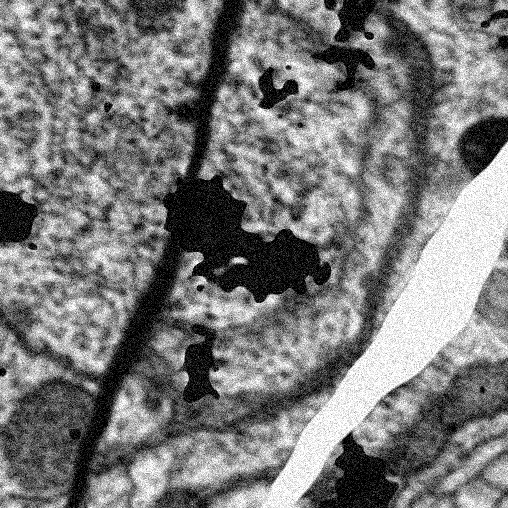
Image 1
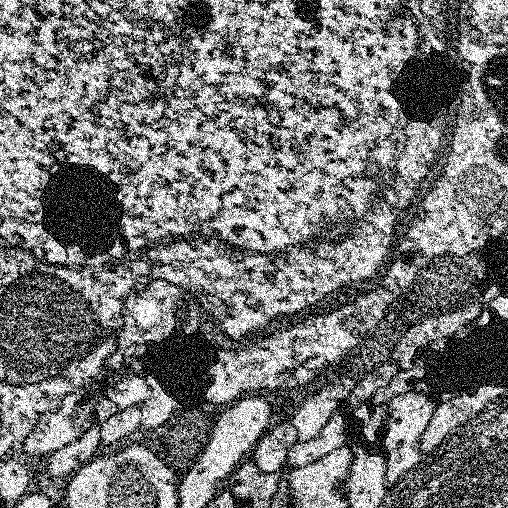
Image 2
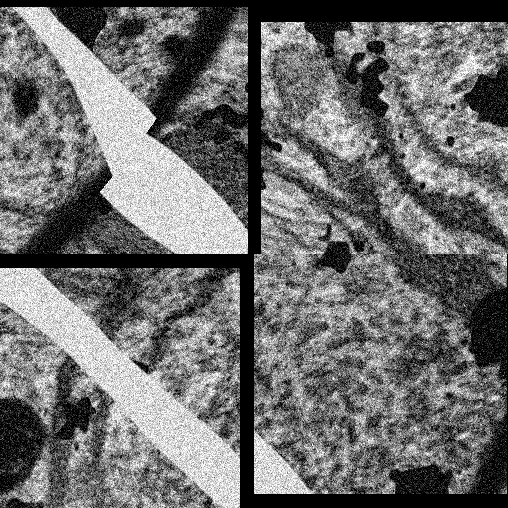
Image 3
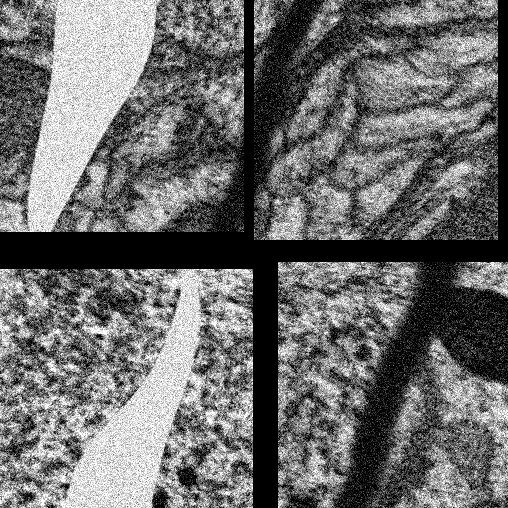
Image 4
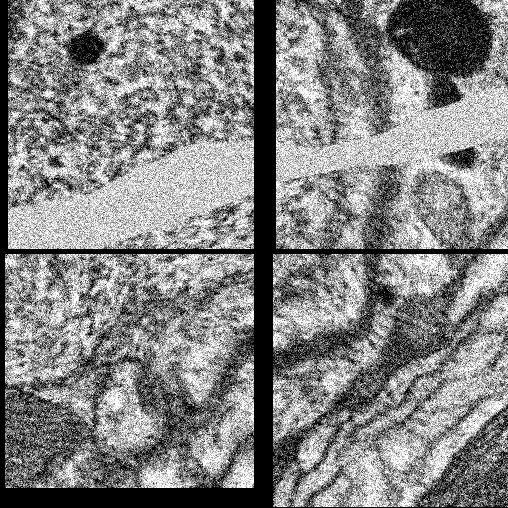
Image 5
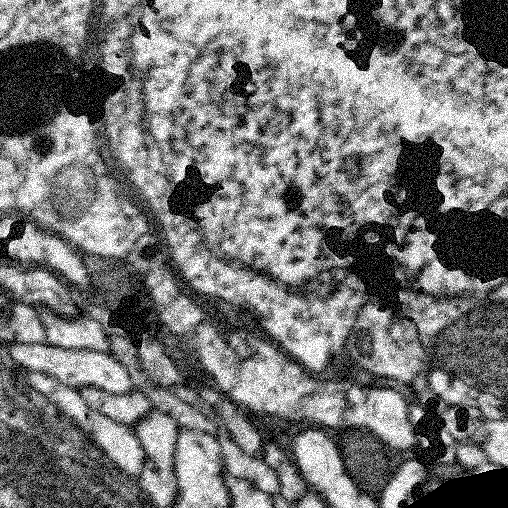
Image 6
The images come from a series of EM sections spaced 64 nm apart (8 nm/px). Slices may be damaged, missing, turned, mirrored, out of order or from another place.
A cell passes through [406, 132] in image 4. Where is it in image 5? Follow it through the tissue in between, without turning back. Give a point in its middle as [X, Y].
[456, 393]

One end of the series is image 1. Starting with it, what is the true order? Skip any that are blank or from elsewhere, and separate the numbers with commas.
1, 2, 5, 6, 3, 4

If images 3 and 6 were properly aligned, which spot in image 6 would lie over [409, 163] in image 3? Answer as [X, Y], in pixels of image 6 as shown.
[184, 265]

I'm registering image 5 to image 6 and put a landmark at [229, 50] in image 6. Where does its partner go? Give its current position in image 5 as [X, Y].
[232, 58]

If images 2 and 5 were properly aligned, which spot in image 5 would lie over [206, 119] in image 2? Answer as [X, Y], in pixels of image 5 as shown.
[121, 145]

